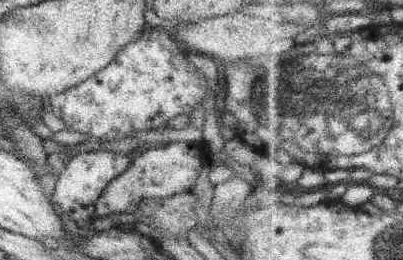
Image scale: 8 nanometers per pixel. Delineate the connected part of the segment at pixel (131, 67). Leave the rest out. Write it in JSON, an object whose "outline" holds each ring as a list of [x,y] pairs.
{"outline":[[[165,26],[161,27],[146,27],[146,31],[142,31],[141,37],[137,41],[128,43],[120,52],[116,54],[116,57],[108,64],[104,69],[100,69],[95,74],[92,74],[88,79],[81,81],[78,85],[53,95],[48,100],[49,109],[52,110],[57,117],[60,117],[66,125],[66,129],[79,131],[80,133],[87,133],[92,139],[98,141],[109,141],[117,137],[129,137],[134,132],[140,130],[149,130],[160,127],[161,125],[166,125],[166,122],[173,117],[178,117],[178,115],[190,115],[194,108],[203,101],[204,96],[208,91],[208,86],[206,86],[206,76],[204,73],[196,68],[192,62],[188,61],[185,49],[178,43],[178,40],[173,36],[172,32]]]}

